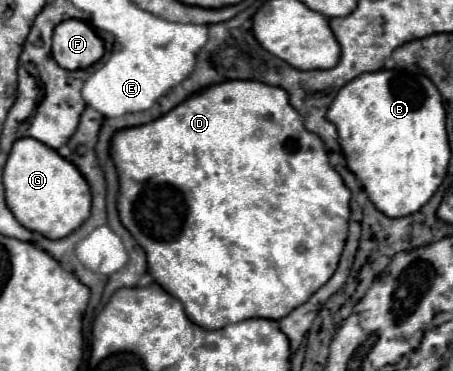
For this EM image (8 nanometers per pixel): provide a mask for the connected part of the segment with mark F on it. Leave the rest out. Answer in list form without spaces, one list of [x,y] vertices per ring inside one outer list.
[[[68,19],[54,29],[52,57],[62,69],[86,69],[104,55],[104,41],[84,21]]]

